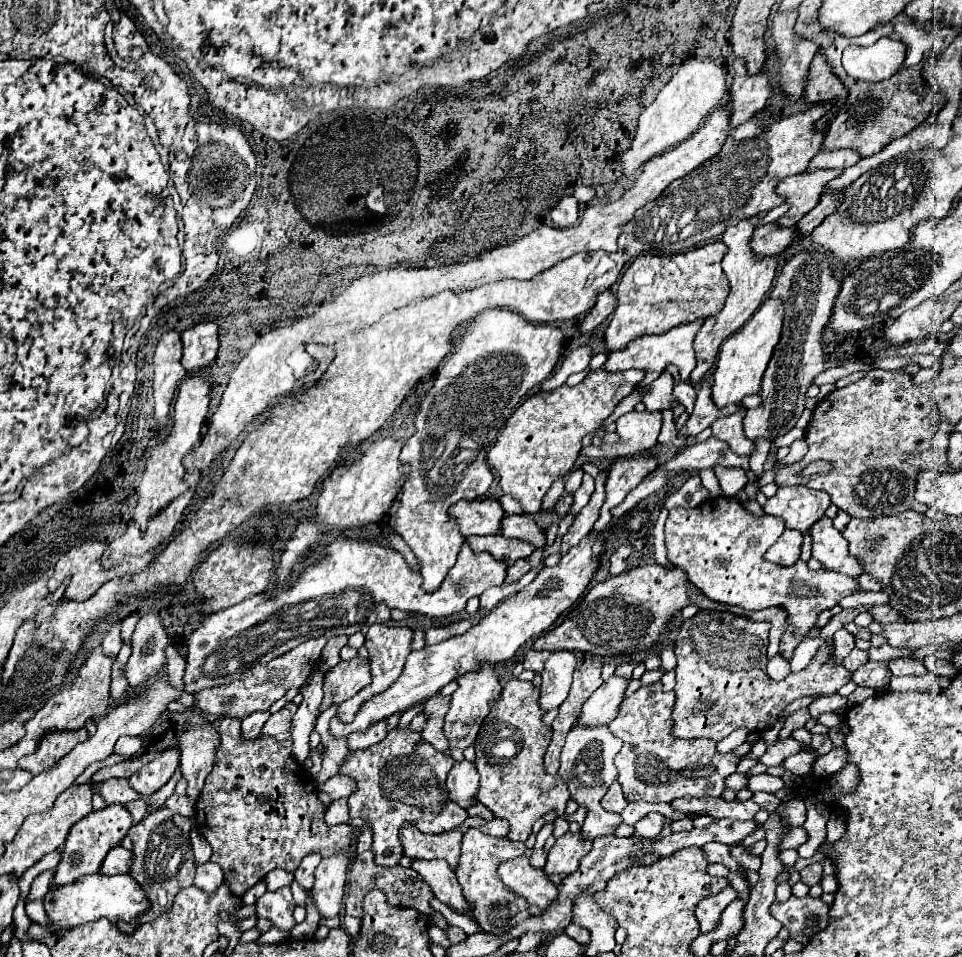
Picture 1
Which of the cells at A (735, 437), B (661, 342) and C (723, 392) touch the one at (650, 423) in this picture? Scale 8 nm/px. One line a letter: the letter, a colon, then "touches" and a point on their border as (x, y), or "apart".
A: apart
B: apart
C: apart

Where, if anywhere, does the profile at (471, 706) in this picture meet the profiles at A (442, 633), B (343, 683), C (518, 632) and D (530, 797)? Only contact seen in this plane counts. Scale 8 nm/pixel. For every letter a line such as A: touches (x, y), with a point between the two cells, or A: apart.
A: apart
B: apart
C: touches (473, 672)
D: touches (487, 715)

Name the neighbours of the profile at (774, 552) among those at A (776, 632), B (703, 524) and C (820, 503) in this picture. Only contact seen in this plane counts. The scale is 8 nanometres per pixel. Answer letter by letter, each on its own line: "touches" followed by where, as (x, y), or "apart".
A: apart
B: touches (774, 562)
C: touches (794, 529)

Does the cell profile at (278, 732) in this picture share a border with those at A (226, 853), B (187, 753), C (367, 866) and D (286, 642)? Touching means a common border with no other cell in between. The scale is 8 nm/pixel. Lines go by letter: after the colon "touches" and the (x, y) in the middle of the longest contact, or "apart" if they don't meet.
A: touches (275, 738)
B: apart
C: apart
D: apart

